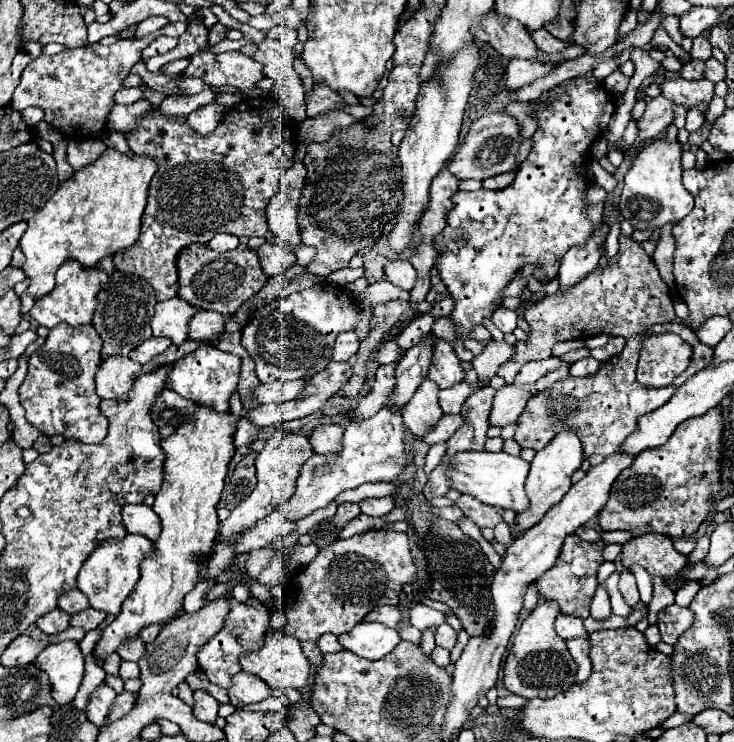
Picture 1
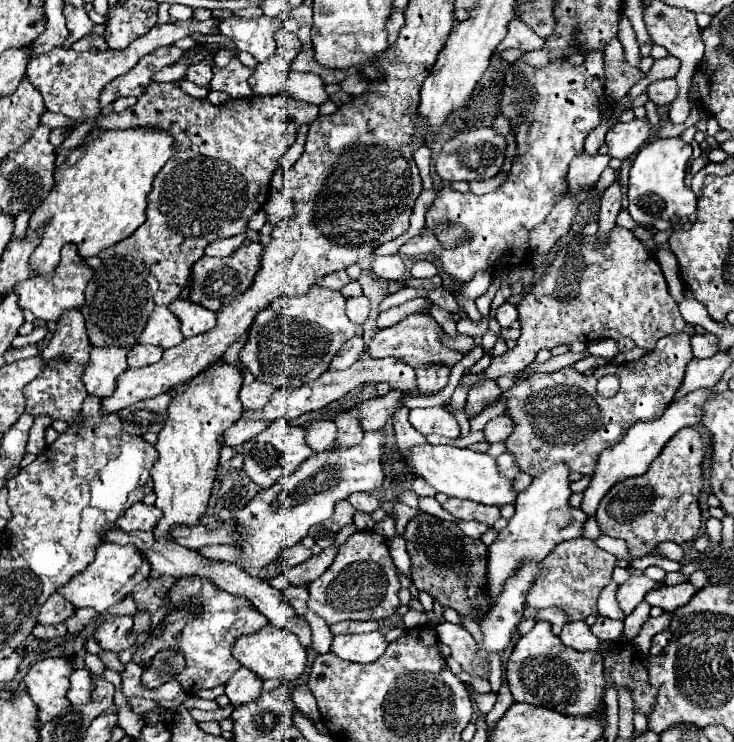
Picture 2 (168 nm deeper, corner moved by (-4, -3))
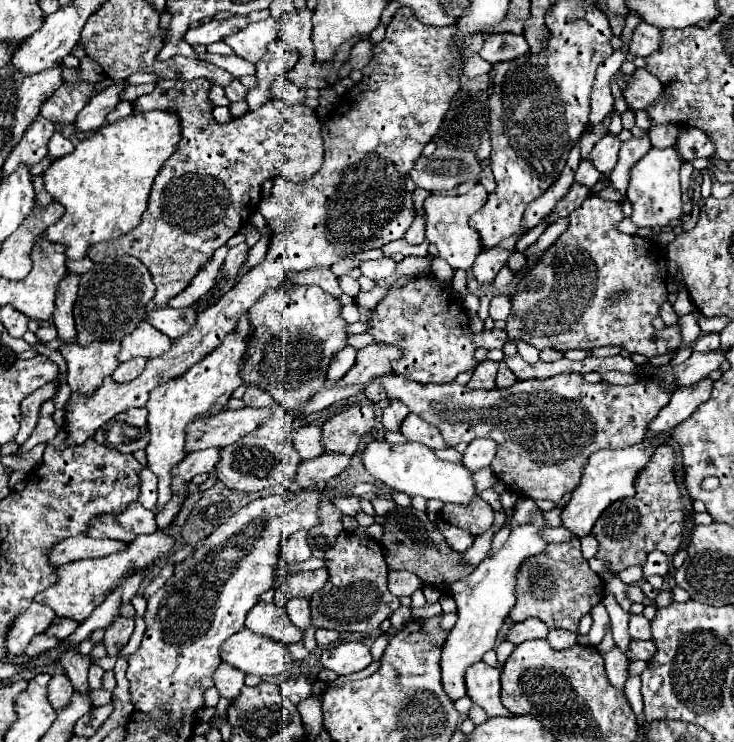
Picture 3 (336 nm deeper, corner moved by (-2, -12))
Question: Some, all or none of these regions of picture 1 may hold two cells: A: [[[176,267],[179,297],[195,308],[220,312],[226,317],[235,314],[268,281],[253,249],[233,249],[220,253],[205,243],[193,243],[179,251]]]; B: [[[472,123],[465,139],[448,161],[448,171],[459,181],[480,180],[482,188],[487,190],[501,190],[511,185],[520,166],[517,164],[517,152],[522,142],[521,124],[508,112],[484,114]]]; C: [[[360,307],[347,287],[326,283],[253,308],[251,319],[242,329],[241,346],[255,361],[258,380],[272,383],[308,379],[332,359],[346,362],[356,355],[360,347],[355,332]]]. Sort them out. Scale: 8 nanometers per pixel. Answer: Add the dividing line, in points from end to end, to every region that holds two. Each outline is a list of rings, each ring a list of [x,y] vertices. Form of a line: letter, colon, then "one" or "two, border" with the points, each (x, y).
A: one
B: two, border (515, 173), (505, 171), (487, 177), (482, 181)
C: two, border (354, 331), (342, 331), (336, 336), (331, 350), (332, 358)

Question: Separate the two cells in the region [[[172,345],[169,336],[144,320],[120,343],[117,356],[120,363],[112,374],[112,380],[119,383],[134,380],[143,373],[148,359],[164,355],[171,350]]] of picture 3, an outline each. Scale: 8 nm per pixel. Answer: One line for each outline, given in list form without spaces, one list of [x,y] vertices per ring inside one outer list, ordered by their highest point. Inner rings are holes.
[[[144,320],[122,340],[117,359],[120,363],[137,357],[152,359],[169,352],[172,345],[173,341],[169,336],[157,330],[149,321]]]
[[[143,357],[132,358],[128,362],[119,363],[119,367],[116,368],[112,374],[112,380],[123,383],[130,382],[137,378],[139,374],[143,373],[143,369],[147,365],[148,359]]]

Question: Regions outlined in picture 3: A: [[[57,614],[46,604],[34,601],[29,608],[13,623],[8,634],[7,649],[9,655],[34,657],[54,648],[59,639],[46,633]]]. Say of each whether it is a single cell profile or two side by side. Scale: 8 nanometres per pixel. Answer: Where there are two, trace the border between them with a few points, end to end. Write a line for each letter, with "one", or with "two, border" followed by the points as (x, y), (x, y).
A: two, border (45, 633), (37, 633), (24, 648), (24, 654)

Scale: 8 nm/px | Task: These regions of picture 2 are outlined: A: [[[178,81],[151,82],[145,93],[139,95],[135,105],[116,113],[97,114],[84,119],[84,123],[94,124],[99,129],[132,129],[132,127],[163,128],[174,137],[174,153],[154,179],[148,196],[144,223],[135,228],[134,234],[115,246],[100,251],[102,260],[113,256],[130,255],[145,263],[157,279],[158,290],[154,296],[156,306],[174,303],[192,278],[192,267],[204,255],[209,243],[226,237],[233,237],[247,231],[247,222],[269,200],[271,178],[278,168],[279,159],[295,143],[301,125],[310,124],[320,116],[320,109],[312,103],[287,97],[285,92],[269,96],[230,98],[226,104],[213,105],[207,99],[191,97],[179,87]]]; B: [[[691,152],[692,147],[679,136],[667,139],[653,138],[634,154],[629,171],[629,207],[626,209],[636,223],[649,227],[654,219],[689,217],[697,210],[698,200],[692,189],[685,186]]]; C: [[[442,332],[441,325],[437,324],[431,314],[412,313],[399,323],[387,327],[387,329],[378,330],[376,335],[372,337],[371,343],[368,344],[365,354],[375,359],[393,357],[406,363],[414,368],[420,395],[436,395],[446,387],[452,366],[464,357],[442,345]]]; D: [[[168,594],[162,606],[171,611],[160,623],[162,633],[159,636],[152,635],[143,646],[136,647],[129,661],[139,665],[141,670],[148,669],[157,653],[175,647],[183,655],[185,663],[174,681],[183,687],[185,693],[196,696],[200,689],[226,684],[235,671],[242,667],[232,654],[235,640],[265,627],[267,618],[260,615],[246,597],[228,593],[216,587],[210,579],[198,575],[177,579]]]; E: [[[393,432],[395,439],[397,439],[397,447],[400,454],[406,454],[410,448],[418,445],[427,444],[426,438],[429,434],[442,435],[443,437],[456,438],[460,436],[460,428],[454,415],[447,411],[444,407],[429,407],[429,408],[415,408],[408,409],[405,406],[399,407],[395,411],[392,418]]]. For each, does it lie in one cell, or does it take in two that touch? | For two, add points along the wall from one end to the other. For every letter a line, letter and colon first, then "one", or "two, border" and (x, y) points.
A: one
B: one
C: two, border (451, 366), (435, 362), (414, 368)
D: one
E: two, border (410, 409), (407, 415), (410, 424), (424, 435)

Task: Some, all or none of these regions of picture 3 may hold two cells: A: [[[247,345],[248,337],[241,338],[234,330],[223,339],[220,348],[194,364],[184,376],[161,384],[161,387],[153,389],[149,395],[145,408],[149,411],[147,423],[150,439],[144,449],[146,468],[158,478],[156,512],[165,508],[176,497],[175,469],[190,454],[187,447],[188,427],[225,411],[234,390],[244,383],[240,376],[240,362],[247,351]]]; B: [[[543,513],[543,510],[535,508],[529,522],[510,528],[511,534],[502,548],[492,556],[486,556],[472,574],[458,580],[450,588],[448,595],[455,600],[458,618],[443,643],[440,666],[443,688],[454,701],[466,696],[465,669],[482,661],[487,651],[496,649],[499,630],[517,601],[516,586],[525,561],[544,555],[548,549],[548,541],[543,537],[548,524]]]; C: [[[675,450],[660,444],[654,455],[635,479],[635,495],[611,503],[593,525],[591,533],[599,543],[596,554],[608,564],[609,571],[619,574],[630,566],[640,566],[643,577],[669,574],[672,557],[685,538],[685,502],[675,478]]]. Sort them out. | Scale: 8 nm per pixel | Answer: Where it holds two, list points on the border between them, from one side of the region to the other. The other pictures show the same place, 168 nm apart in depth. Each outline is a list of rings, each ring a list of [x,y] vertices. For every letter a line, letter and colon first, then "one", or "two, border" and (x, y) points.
A: one
B: one
C: two, border (671, 557), (662, 551), (653, 550), (646, 557), (642, 567)

